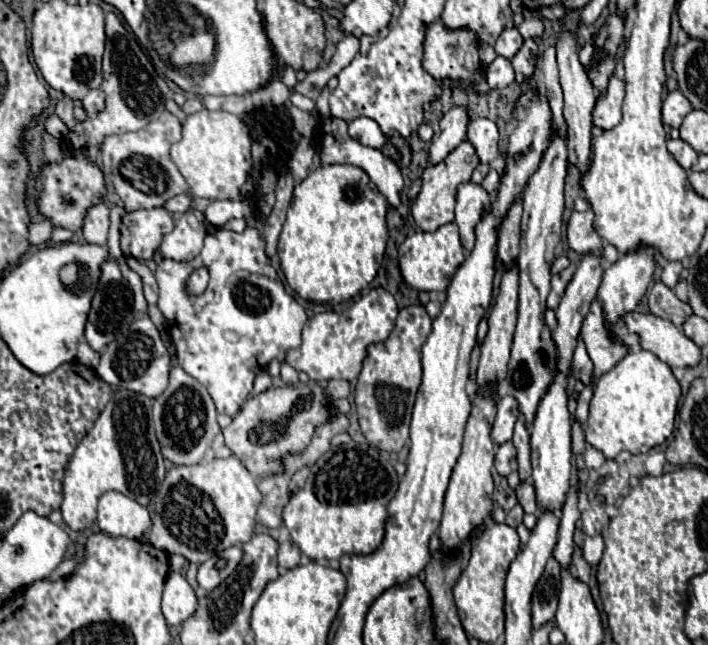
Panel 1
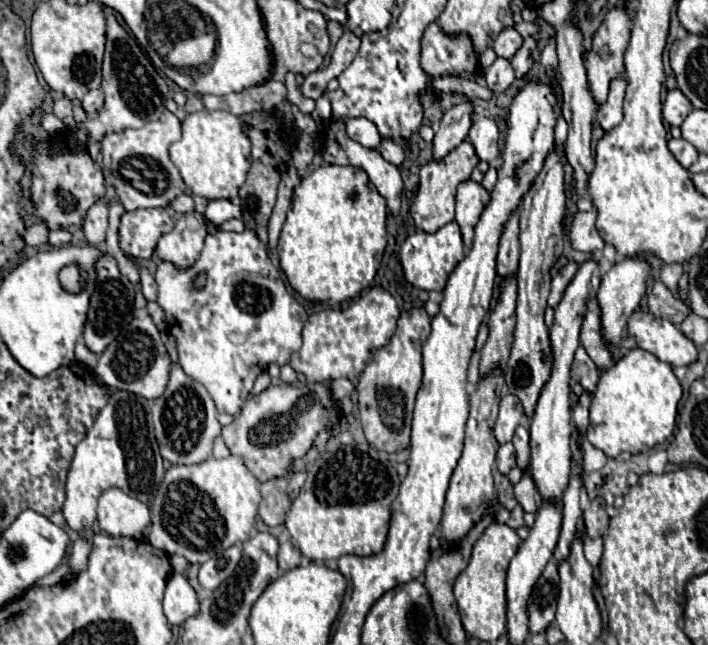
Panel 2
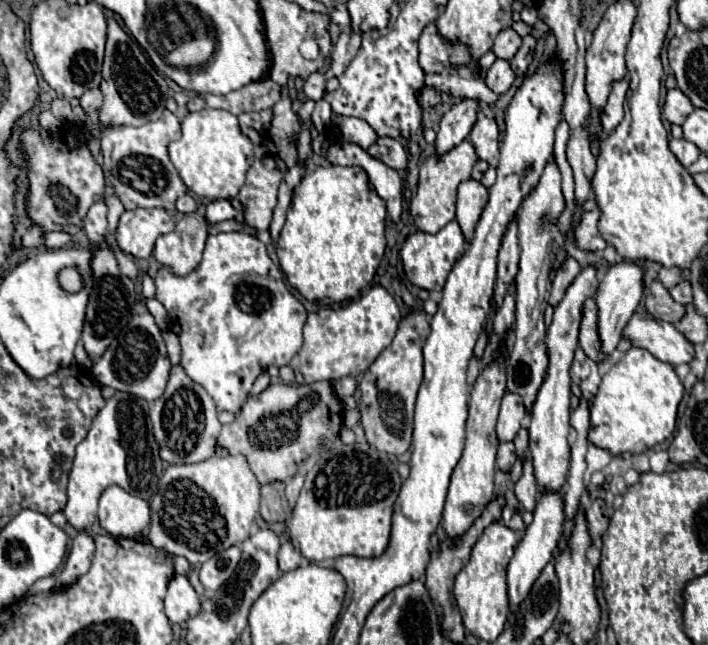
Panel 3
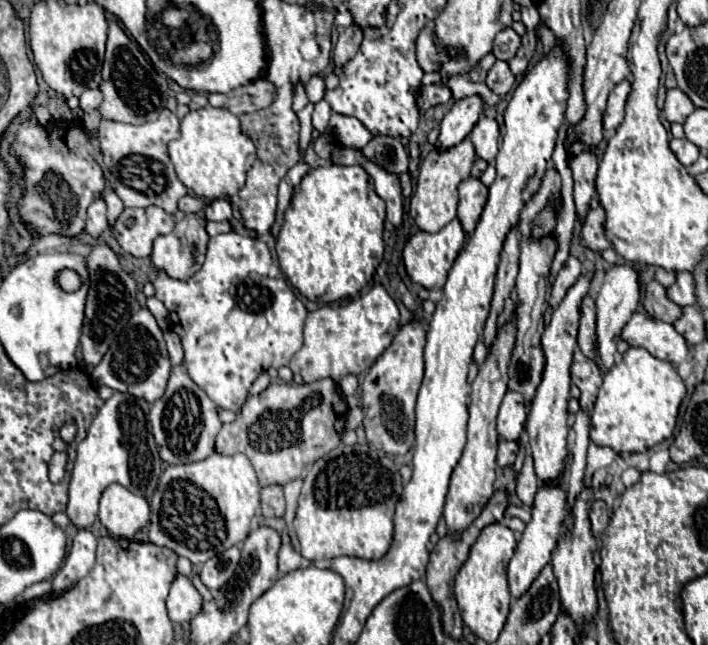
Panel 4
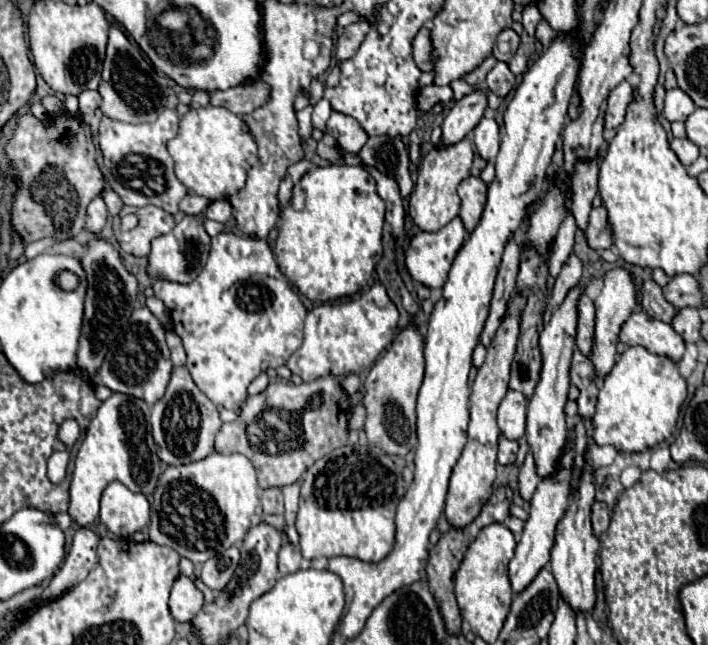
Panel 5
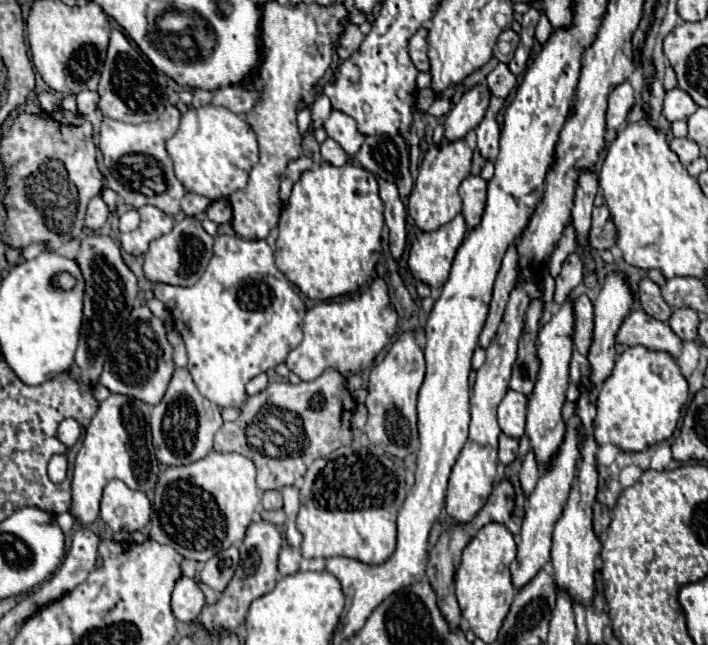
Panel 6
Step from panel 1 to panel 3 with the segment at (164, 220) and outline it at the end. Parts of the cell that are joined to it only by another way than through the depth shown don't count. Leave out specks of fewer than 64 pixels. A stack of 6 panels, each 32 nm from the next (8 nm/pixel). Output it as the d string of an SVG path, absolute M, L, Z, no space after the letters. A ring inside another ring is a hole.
M164 208L126 210L116 230L116 242L122 252L134 258L150 258L160 234L172 232L174 216Z

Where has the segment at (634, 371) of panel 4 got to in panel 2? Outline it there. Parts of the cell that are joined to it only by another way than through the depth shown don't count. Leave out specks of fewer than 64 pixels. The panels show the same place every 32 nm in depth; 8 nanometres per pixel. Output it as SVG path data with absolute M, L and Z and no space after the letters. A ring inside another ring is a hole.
M630 350L598 380L592 394L586 440L608 458L616 458L624 450L630 454L648 452L672 436L680 398L682 386L670 364L664 364L646 350Z

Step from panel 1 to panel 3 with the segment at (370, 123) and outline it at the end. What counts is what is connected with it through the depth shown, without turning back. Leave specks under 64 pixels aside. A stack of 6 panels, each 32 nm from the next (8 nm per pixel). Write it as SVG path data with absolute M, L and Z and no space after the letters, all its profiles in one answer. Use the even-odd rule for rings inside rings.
M334 116L332 124L336 124L342 130L344 140L360 144L362 148L368 148L368 146L376 144L376 140L378 140L378 134L374 132L374 128L366 120L362 120L362 118Z

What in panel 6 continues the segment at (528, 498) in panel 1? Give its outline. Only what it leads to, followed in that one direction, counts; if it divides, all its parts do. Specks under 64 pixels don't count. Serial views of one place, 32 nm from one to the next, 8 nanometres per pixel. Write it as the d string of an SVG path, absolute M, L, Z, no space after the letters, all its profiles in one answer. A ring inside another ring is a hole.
M530 450L522 462L522 470L520 470L520 486L522 486L522 492L524 496L530 496L530 492L536 488L536 482L540 478L540 470L538 470L538 464L536 464L536 458L534 458L534 452Z

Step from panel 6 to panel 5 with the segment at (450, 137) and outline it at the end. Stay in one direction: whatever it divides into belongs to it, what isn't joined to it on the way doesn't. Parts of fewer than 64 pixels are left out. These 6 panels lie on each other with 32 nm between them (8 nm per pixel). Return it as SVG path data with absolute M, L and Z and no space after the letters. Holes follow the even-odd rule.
M480 90L454 102L442 122L442 144L452 146L466 138L466 134L480 122L486 106L486 94L482 94Z

